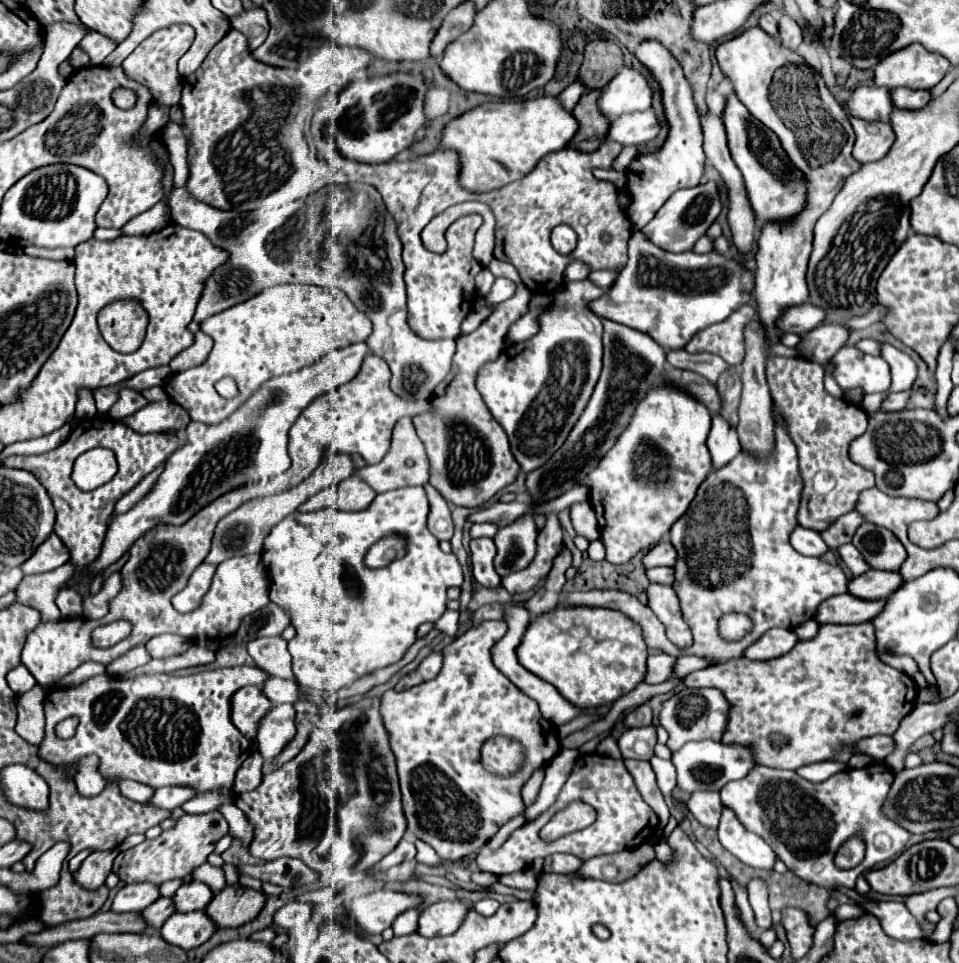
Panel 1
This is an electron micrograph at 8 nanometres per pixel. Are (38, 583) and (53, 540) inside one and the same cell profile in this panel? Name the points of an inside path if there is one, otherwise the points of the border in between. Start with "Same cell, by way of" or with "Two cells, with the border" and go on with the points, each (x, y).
Two cells, with the border (25, 574), (50, 572), (51, 570), (54, 570), (55, 568), (62, 566), (63, 564), (71, 562)

